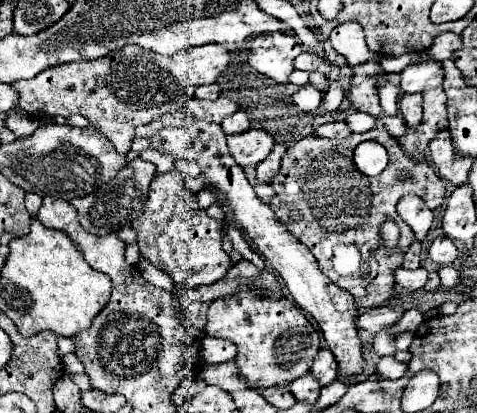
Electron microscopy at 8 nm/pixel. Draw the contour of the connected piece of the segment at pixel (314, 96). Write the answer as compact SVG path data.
M311 84L305 85L292 95L292 102L302 111L315 112L322 101L322 93Z

